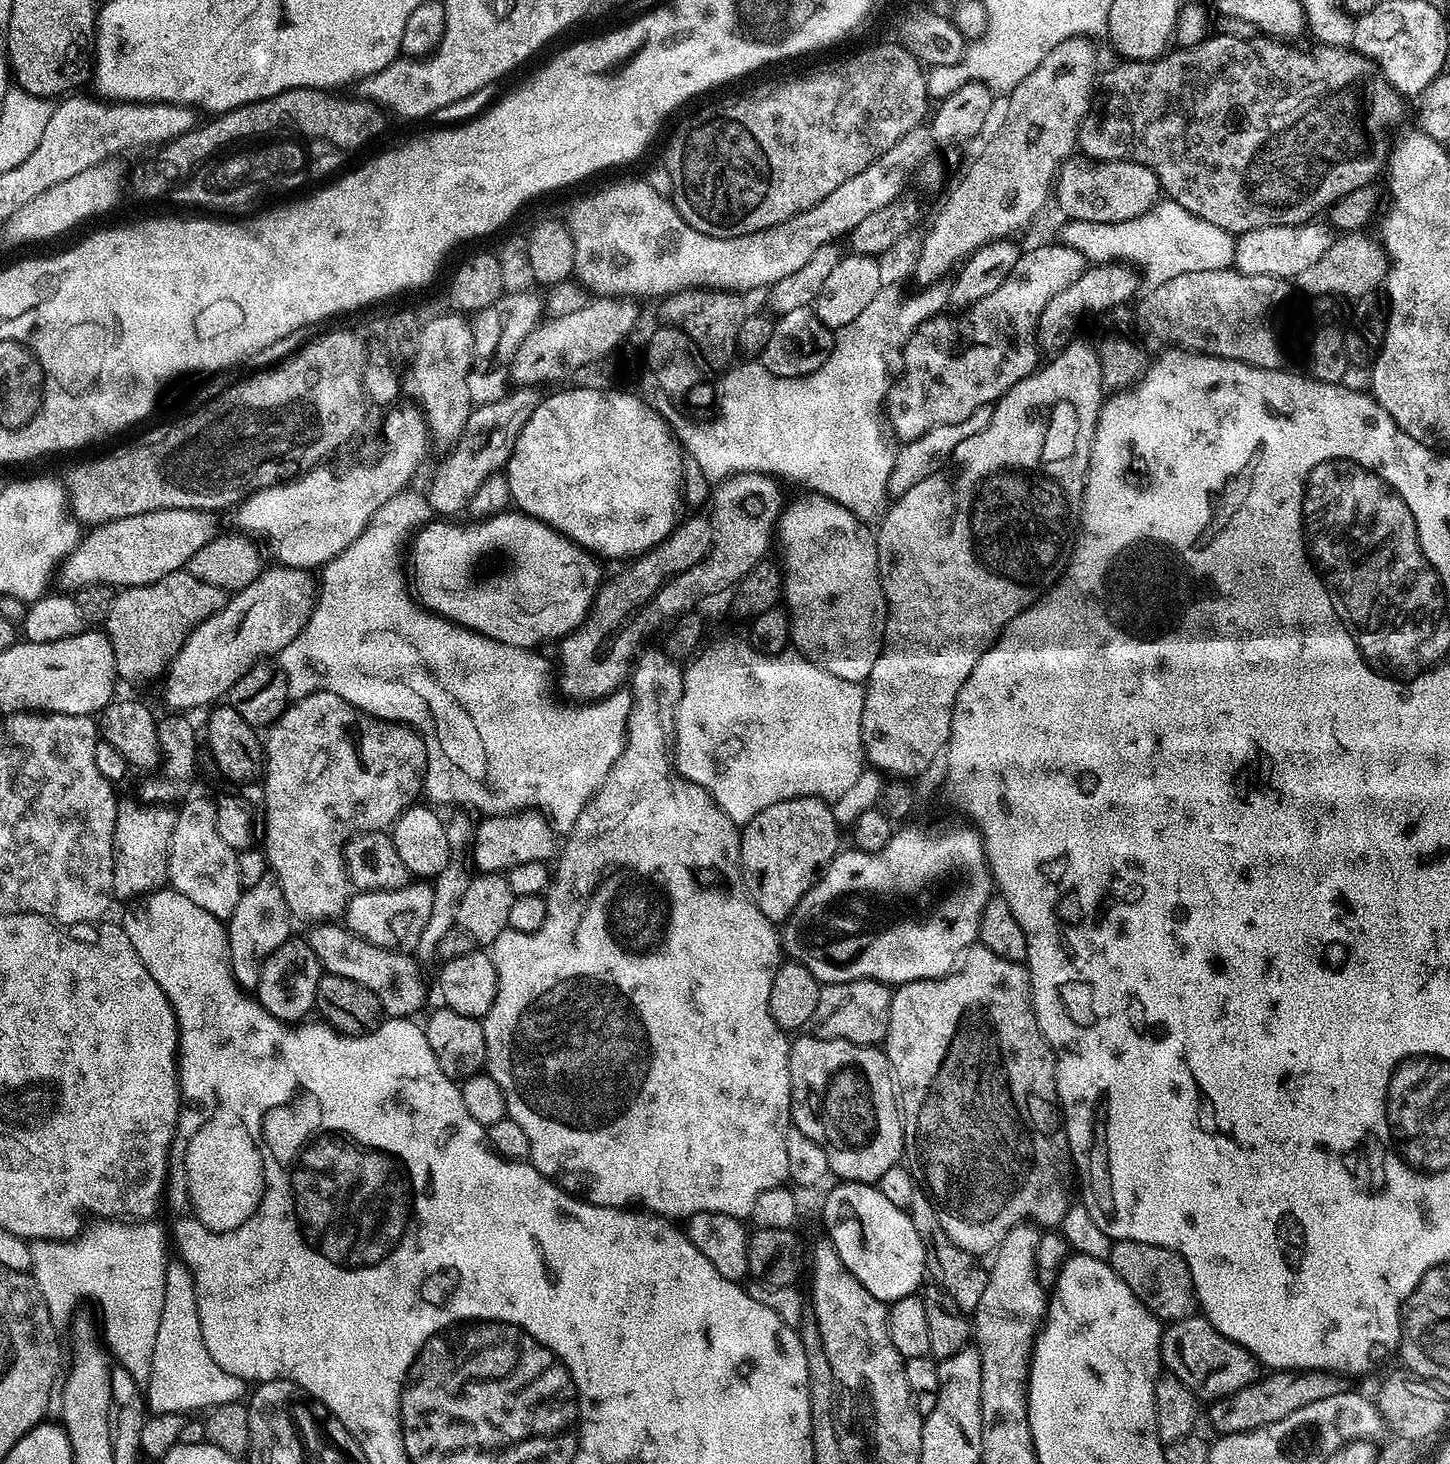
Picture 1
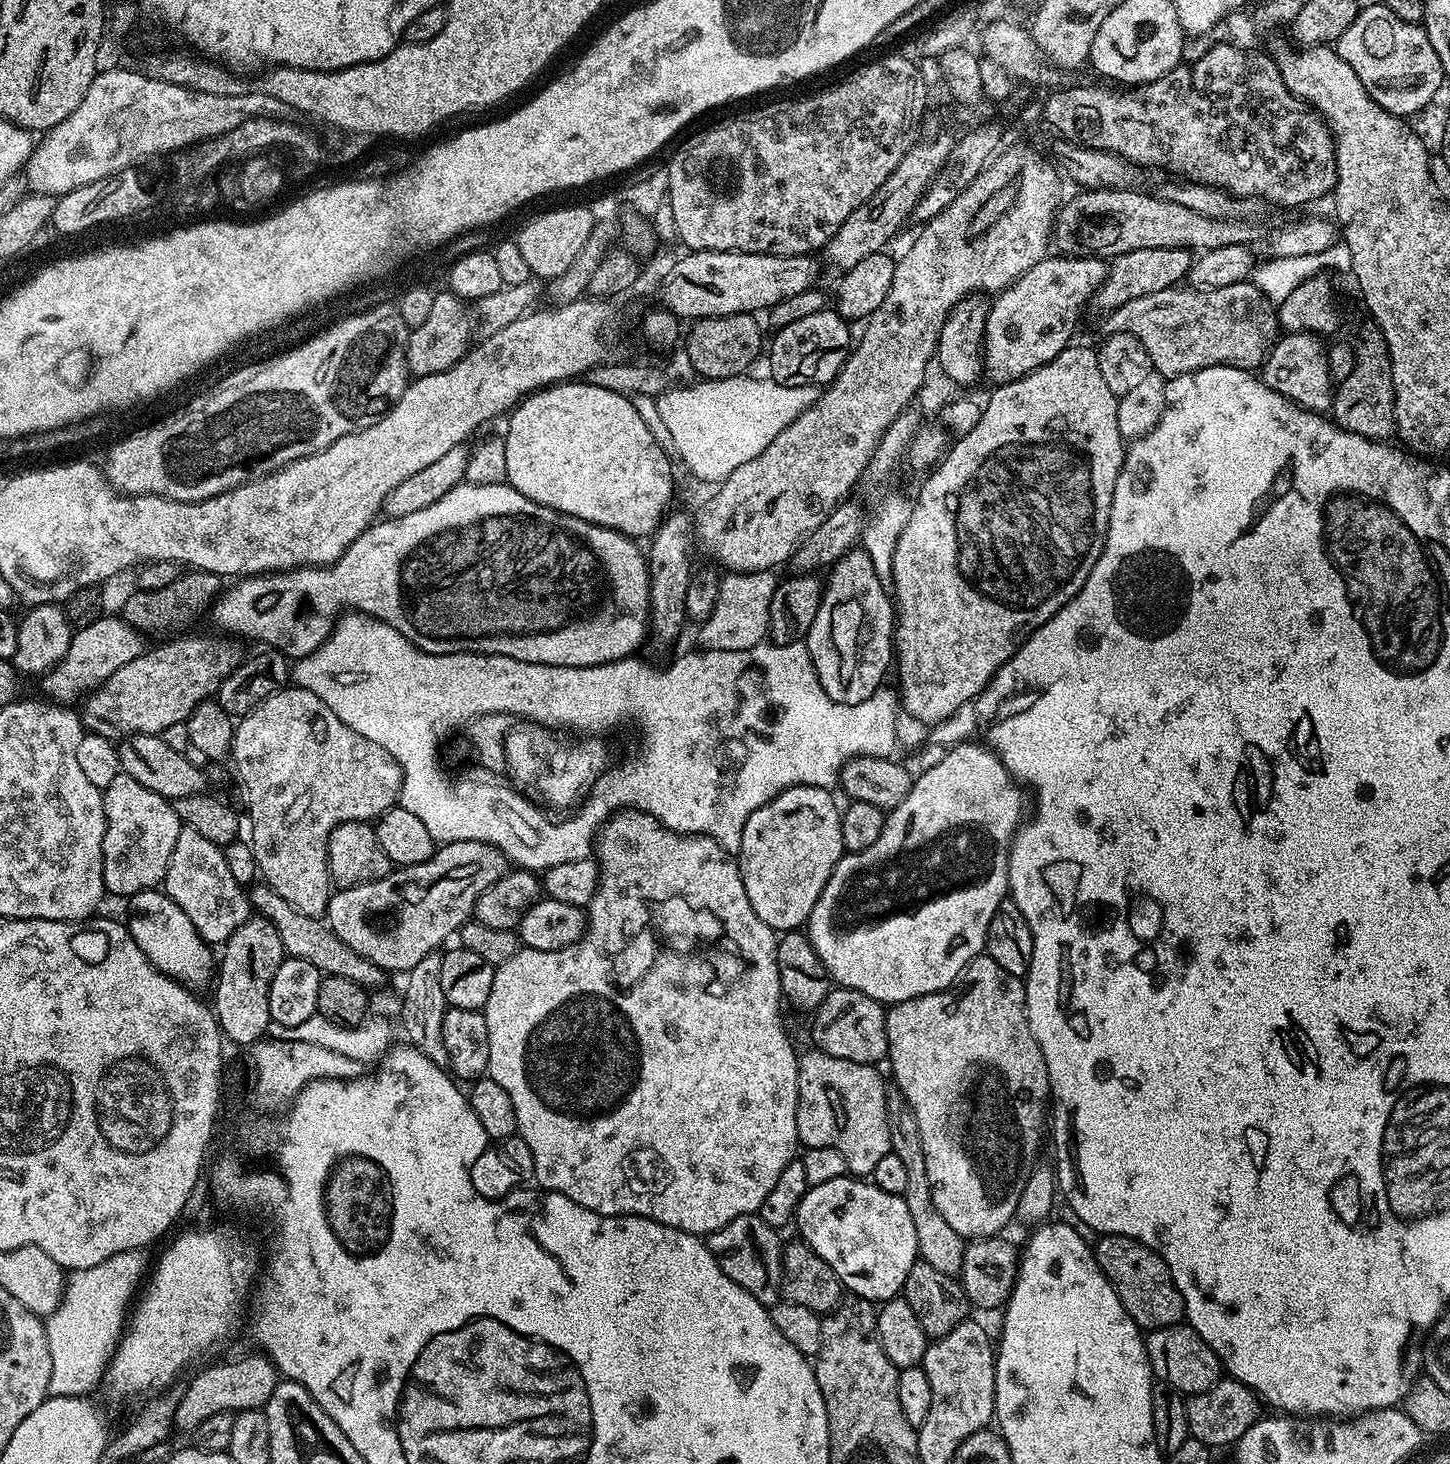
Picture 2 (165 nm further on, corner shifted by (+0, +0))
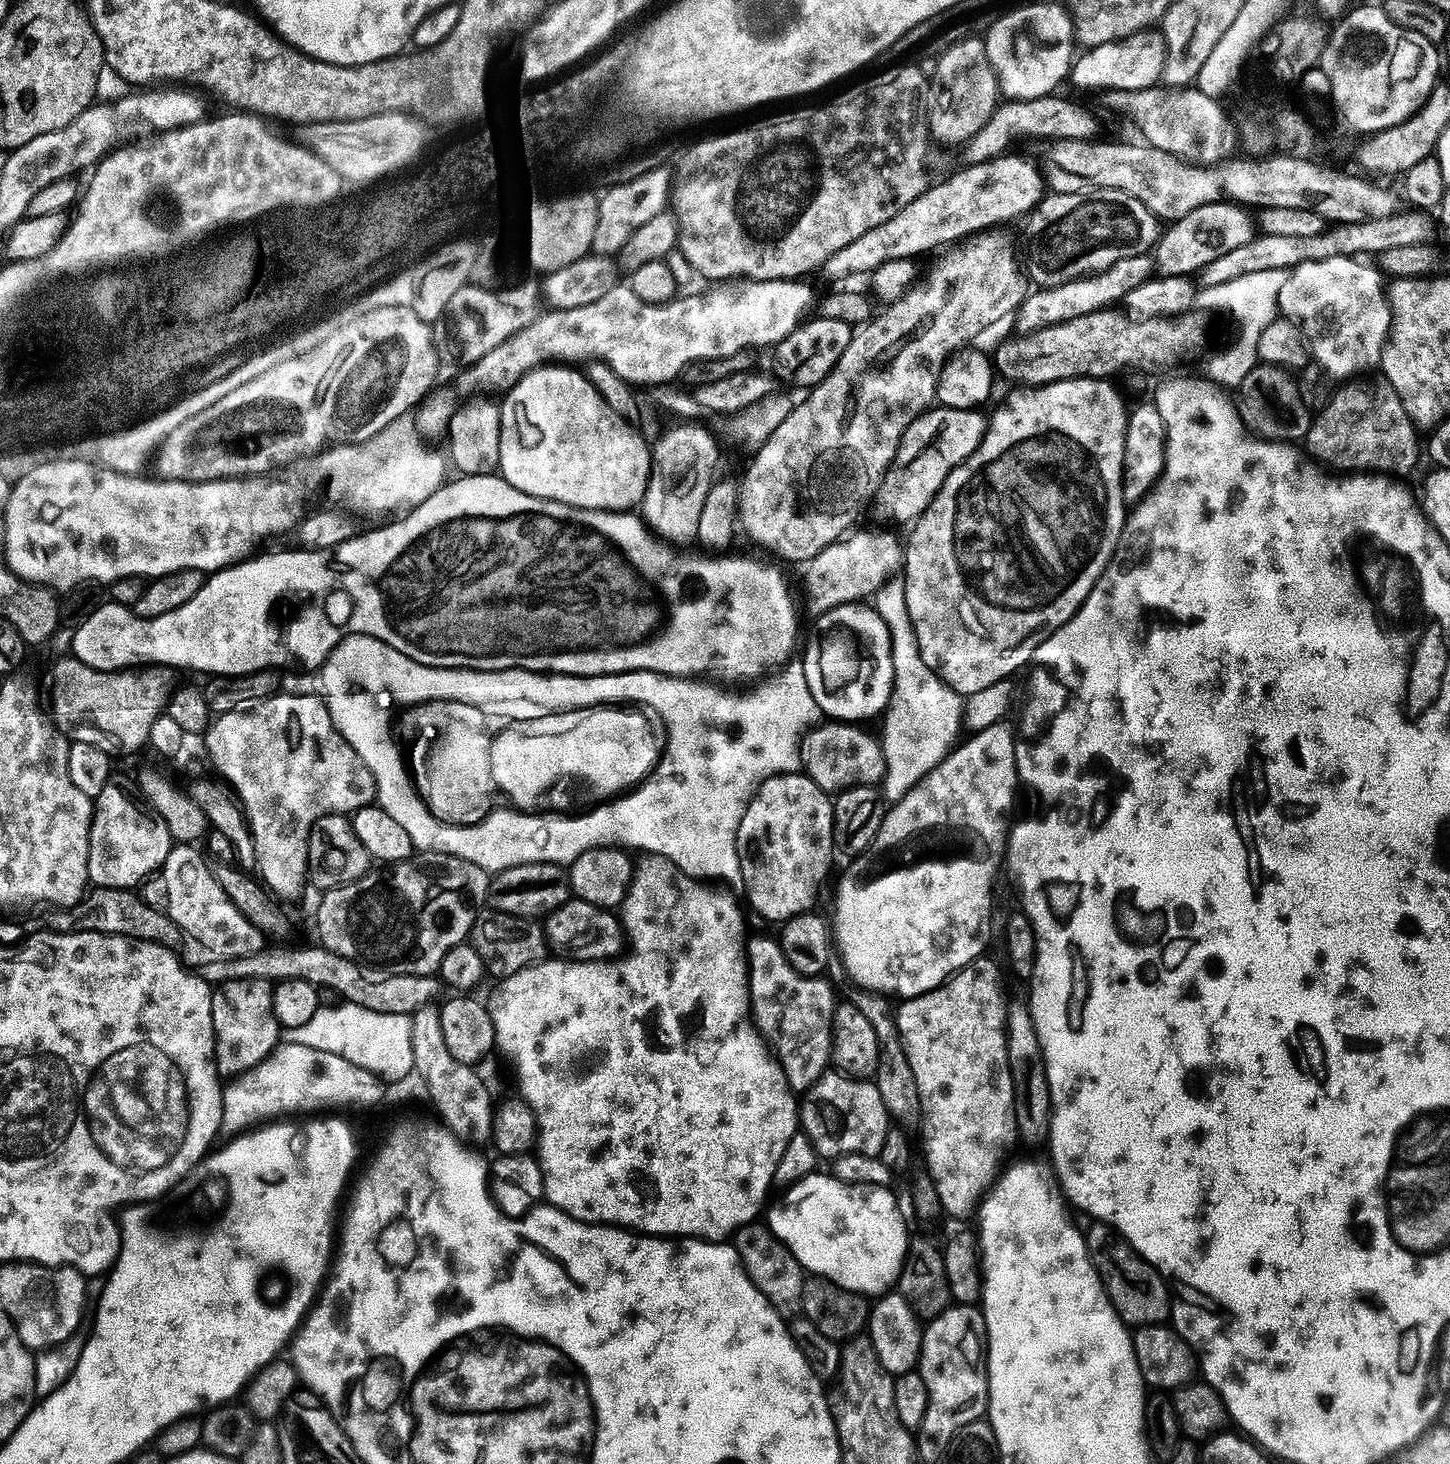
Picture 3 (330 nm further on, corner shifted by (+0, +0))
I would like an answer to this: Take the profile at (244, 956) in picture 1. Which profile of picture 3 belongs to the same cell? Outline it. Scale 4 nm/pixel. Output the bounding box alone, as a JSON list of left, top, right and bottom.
[212,979,281,1078]

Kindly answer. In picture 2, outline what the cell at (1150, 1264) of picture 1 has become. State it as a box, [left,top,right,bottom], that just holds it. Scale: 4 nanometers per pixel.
[1094,1235,1185,1330]

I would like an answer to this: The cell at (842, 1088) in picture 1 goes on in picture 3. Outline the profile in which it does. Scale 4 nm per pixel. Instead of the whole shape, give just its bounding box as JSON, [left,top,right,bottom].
[798,1070,890,1158]

